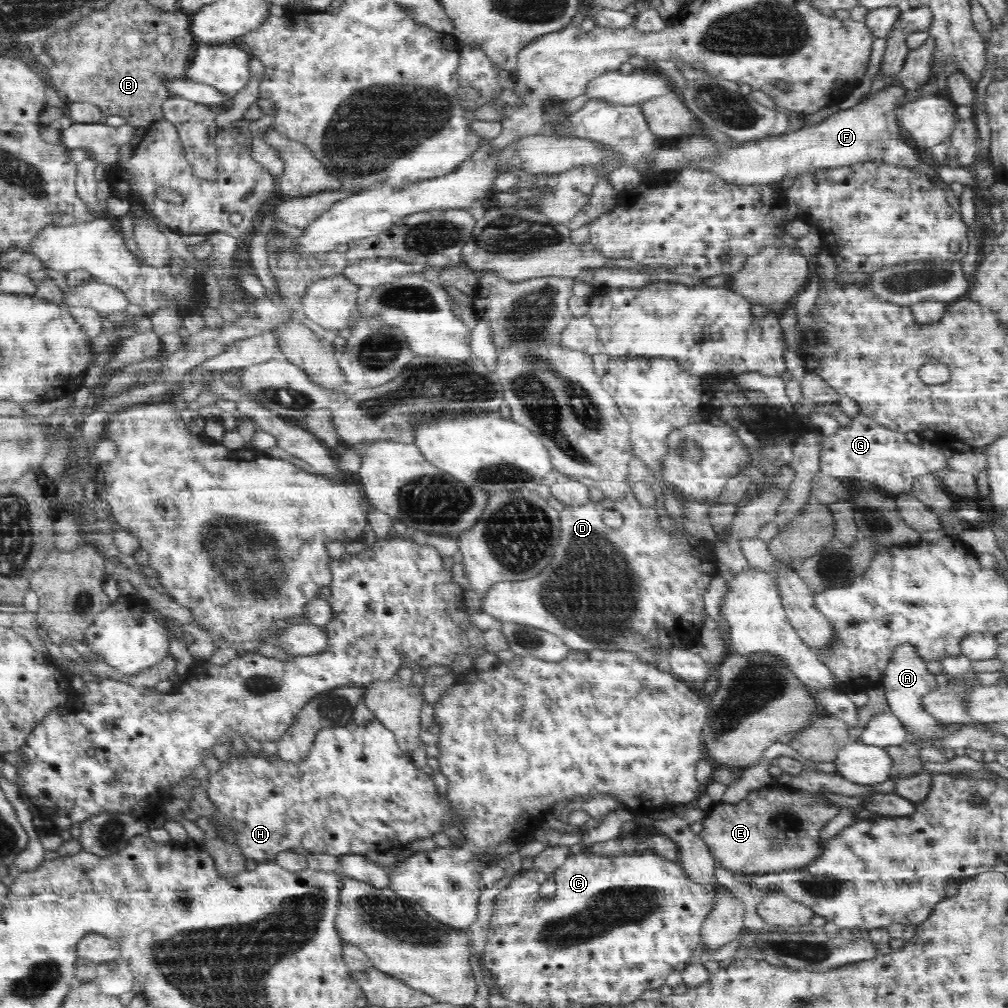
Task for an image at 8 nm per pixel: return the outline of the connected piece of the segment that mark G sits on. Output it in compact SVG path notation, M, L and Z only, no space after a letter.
M862 412L851 418L851 422L847 426L840 426L832 436L820 436L821 453L817 467L822 475L834 477L837 479L845 479L849 481L857 481L865 485L880 486L882 490L890 492L890 494L901 495L902 493L912 493L913 482L916 477L933 473L937 475L942 468L947 466L947 458L943 453L943 449L936 447L930 442L923 442L920 445L910 442L904 434L890 430L874 419L864 415Z

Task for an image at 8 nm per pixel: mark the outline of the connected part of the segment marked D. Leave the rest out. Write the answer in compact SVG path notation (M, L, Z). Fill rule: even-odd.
M632 490L628 491L625 497L621 499L612 500L604 498L599 501L589 500L583 505L564 505L564 510L560 511L560 522L562 522L562 538L560 538L560 542L558 542L558 546L556 546L552 564L550 564L548 568L544 568L544 572L540 572L538 576L529 578L528 580L494 584L491 590L484 594L480 612L486 612L492 615L498 620L499 624L514 622L525 624L529 627L544 629L545 631L555 634L564 644L567 644L572 651L624 650L638 656L638 659L644 663L656 664L659 659L659 656L656 655L660 646L660 641L658 641L658 628L660 628L660 630L666 630L669 635L678 636L678 638L688 643L698 638L700 629L705 621L704 618L706 618L707 615L706 609L704 609L703 596L707 592L712 578L718 575L719 571L719 568L717 568L719 562L715 554L711 552L711 543L688 536L680 523L677 524L678 530L676 534L666 534L661 528L660 516L655 506L648 507L648 505L640 504L640 501L636 499L636 495L634 495ZM608 510L620 512L620 516L624 519L622 526L616 530L607 527L604 523L604 512L608 512Z

